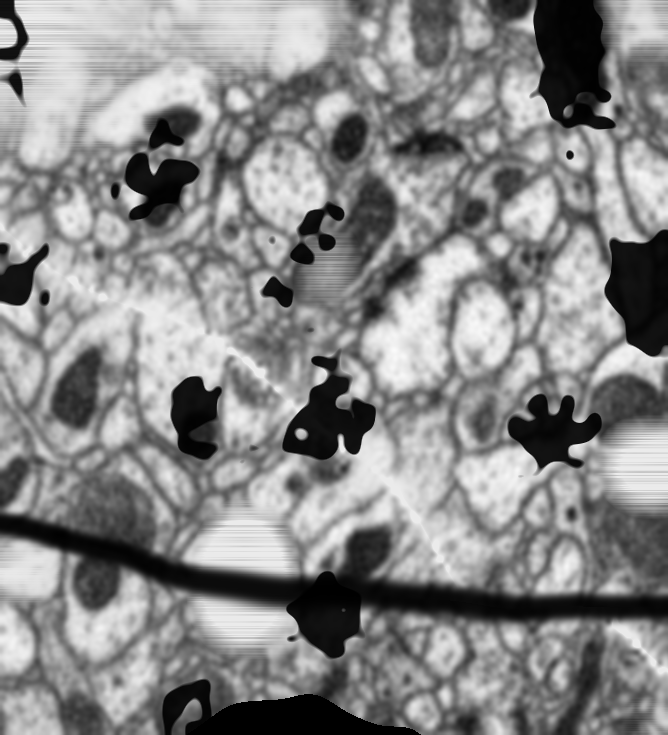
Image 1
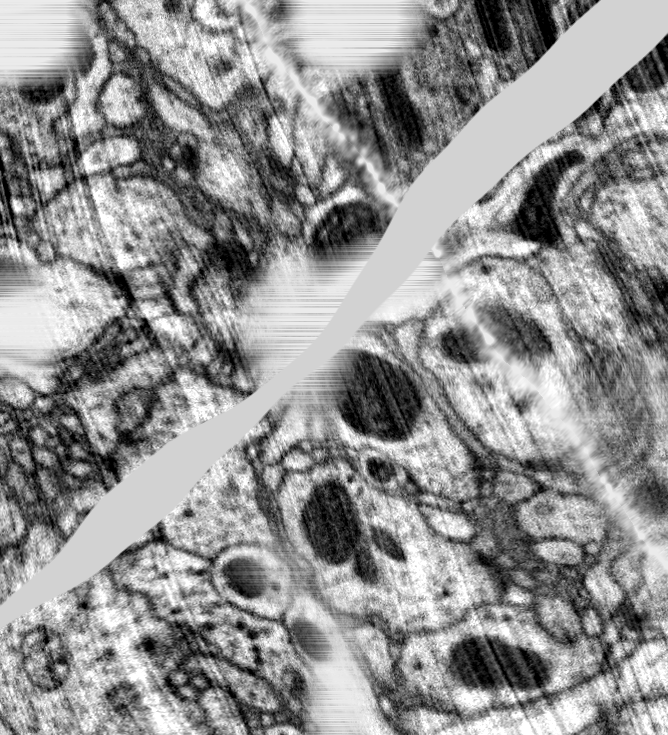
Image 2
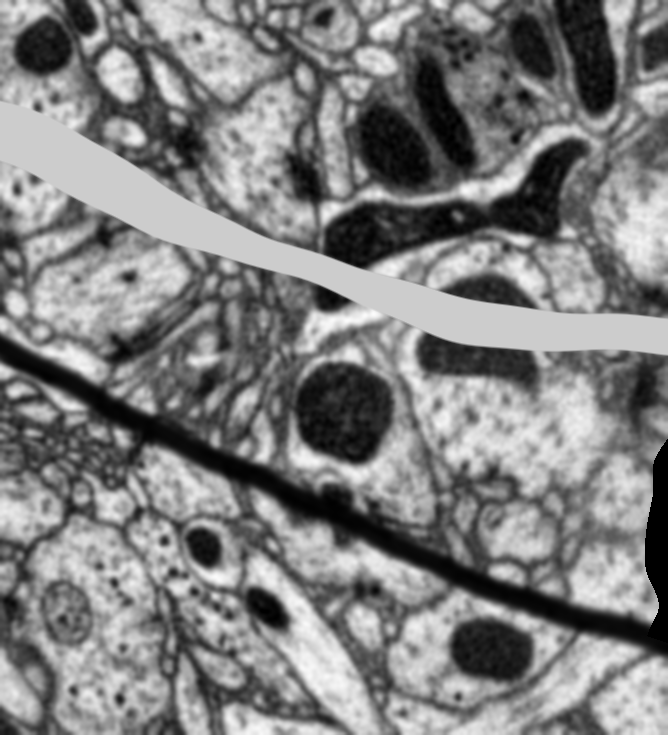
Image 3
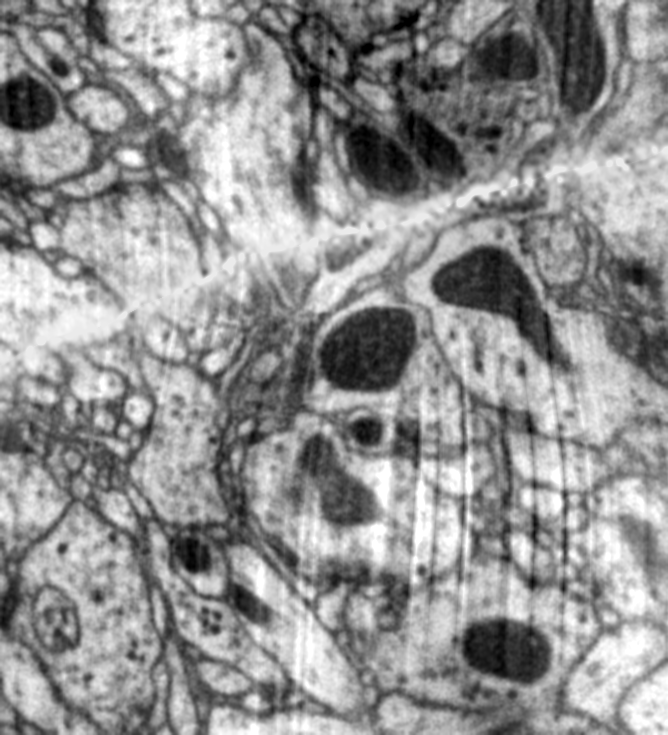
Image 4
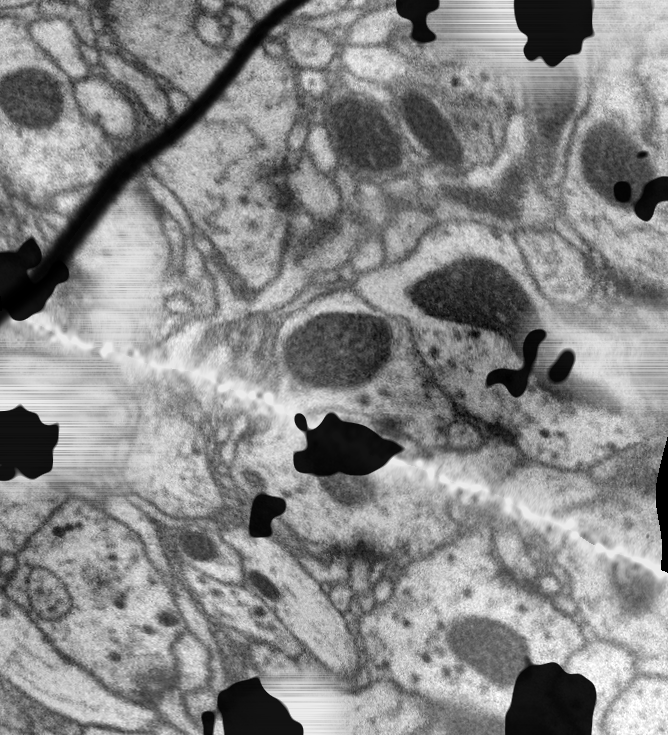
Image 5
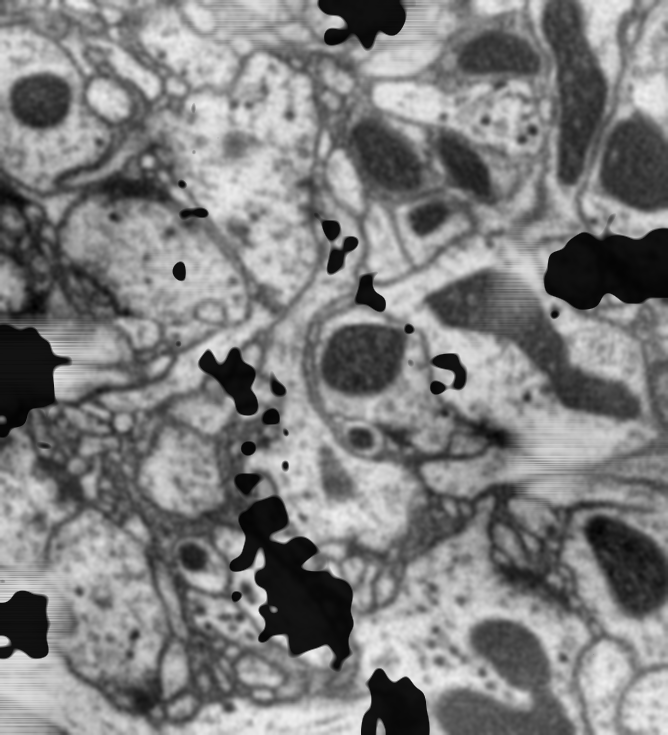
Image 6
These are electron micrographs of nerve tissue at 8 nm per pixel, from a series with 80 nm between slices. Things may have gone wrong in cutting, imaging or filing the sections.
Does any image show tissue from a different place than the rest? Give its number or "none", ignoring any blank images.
1

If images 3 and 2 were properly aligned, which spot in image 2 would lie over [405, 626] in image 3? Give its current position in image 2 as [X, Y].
[406, 643]

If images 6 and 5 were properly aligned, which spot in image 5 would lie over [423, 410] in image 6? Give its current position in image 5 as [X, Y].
[419, 399]

